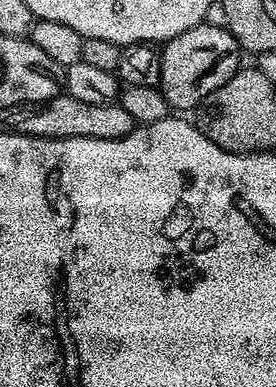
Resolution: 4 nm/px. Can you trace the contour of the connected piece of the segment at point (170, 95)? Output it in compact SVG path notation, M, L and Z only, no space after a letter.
M201 23L185 30L185 34L177 34L177 38L166 41L162 45L161 51L161 78L159 79L159 88L172 109L191 108L198 109L202 102L217 86L225 86L234 72L238 72L241 67L241 49L239 43L233 38L233 34L226 28L218 28L209 23Z

